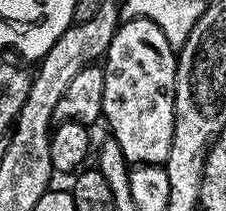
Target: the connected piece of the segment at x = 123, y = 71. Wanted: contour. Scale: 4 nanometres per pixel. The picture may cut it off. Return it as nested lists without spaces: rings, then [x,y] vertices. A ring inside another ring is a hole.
[[[146,17],[122,20],[111,39],[111,47],[107,47],[105,52],[103,68],[103,121],[109,124],[108,132],[134,166],[164,166],[173,138],[173,92],[177,78],[177,53],[171,43],[167,43],[167,35],[163,35],[163,31],[159,31],[159,27]]]

